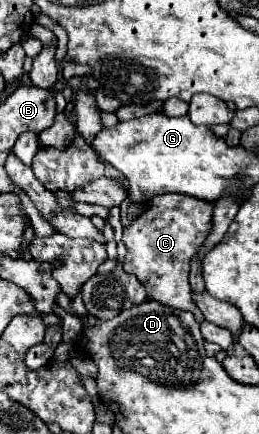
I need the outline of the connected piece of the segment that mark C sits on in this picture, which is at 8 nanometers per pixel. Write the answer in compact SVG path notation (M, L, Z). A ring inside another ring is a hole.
M163 194L145 204L145 212L123 230L123 242L129 248L123 260L123 270L137 276L145 286L147 296L175 310L189 310L197 316L197 306L191 300L189 260L205 240L211 226L213 206L197 202L185 194Z

